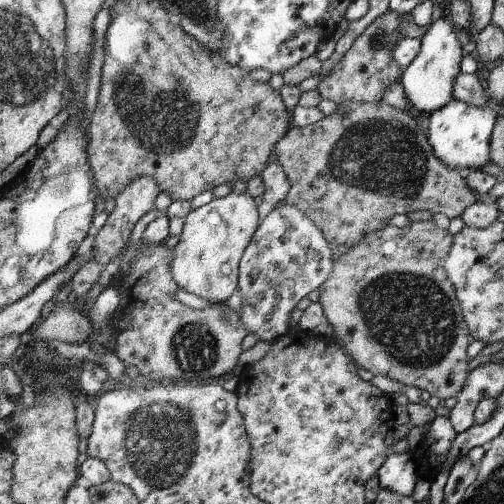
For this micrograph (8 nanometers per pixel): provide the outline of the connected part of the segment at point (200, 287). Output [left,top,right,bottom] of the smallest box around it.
[169,191,258,303]

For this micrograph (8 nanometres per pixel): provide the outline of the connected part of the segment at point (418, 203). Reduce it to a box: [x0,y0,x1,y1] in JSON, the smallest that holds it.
[273,102,477,256]

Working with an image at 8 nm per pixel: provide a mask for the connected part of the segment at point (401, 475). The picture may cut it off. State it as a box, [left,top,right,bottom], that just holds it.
[378,452,418,497]

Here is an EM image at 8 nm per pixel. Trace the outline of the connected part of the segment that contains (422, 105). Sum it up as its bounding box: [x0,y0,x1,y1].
[400,17,463,118]

